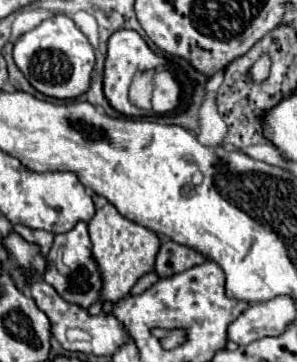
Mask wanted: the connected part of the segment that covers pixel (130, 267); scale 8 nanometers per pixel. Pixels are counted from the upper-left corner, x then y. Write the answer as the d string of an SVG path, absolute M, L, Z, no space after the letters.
M107 203L103 209L99 209L95 213L95 217L89 221L89 237L91 237L91 245L93 245L93 259L97 261L97 267L101 271L101 295L99 301L93 303L89 307L89 315L99 315L103 311L103 303L105 301L119 301L121 297L125 297L131 287L149 271L153 271L155 267L155 255L159 251L159 237L141 227L139 223L133 223L129 219L125 219L111 203Z

